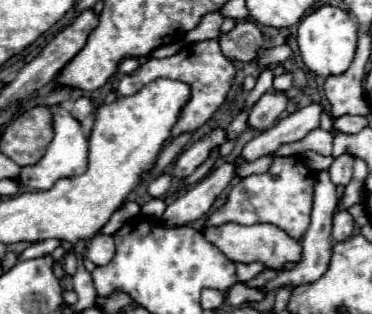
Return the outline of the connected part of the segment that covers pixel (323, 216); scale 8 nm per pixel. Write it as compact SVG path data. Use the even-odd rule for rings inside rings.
M320 172L316 186L314 186L314 208L312 208L312 224L308 228L308 232L302 238L302 262L296 264L292 270L284 270L280 272L272 282L268 282L266 286L260 287L261 290L270 290L276 286L284 286L284 284L292 284L292 286L304 286L304 284L312 284L316 280L320 280L324 276L324 272L330 266L330 256L332 256L332 218L336 214L336 206L338 206L338 196L336 196L336 186L330 182L328 172Z

